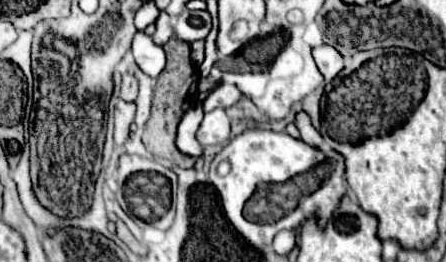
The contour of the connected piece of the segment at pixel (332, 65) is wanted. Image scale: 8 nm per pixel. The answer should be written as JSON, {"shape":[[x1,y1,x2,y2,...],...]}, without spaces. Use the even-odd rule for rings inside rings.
{"shape":[[323,44,323,46,313,48,313,58,319,72,323,74,327,82,331,82,343,70,343,56,333,46]]}

